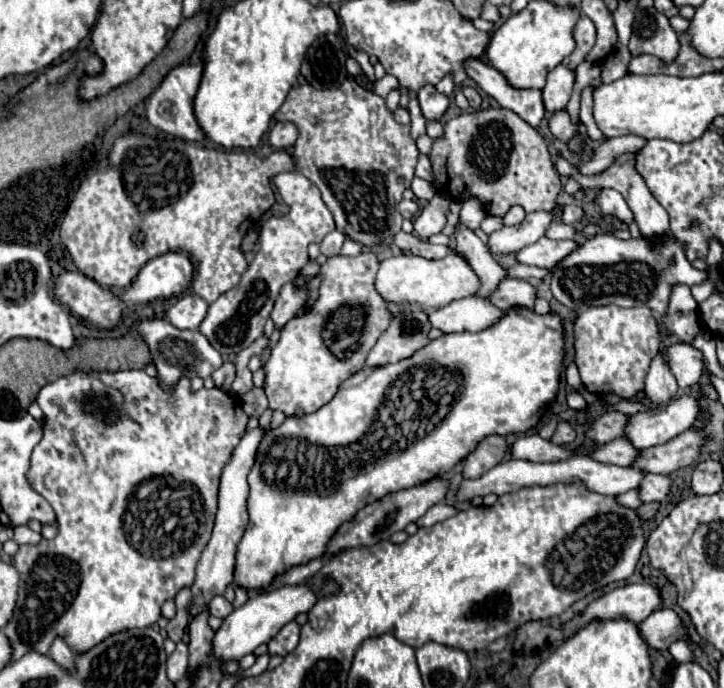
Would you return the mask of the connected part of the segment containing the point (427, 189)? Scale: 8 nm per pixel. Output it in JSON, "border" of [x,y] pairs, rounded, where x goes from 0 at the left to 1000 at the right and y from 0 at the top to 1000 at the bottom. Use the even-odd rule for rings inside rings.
{"border":[[[570,259],[570,267],[568,267],[568,276],[573,279],[573,285],[576,288],[581,288],[581,291],[595,291],[598,285],[601,285],[601,279],[604,279],[604,273],[601,270],[595,270],[590,262],[581,262],[581,259]]]}

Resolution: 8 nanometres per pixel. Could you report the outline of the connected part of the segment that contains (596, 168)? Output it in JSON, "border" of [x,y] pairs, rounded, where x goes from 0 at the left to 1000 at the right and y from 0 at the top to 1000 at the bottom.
{"border":[[[874,195],[833,203],[833,206],[827,209],[827,215],[822,218],[819,230],[808,233],[808,235],[800,241],[800,250],[805,250],[805,253],[827,253],[827,250],[833,250],[841,238],[847,238],[847,233],[849,233],[855,224],[883,221],[883,218],[891,212],[891,206],[894,206],[891,201],[874,198]]]}

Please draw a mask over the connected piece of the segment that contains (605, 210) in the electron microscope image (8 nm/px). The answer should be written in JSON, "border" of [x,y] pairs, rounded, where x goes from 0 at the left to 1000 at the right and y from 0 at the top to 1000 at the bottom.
{"border":[[[844,273],[825,276],[822,297],[830,302],[830,311],[844,311],[863,326],[869,326],[874,320],[874,311],[872,311],[863,288],[852,276],[844,276]]]}

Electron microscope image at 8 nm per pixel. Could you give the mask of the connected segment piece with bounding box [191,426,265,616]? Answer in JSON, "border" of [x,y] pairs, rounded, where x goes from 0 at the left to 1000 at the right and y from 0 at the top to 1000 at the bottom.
{"border":[[[355,619],[344,628],[338,628],[338,634],[333,637],[333,642],[325,648],[325,654],[319,660],[319,669],[308,680],[305,706],[302,706],[302,744],[300,744],[294,779],[278,805],[278,814],[272,820],[272,840],[269,840],[269,849],[264,852],[264,860],[269,869],[267,881],[264,881],[264,895],[278,890],[278,884],[283,884],[289,878],[289,866],[308,863],[311,852],[322,846],[325,799],[327,799],[327,788],[333,785],[336,770],[341,765],[341,718],[344,718],[341,689],[352,672],[352,657],[355,657],[355,648],[358,648],[363,631],[366,631],[363,619]]]}

